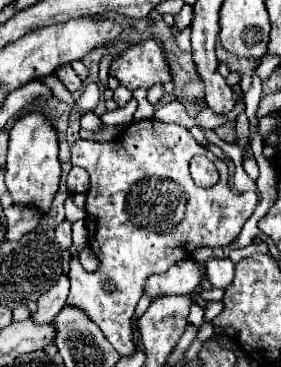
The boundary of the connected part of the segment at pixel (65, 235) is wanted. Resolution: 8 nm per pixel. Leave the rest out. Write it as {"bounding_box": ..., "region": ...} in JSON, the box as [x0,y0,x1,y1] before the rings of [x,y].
{"bounding_box":[55,220,72,250],"region":[[[68,220],[58,224],[58,228],[55,230],[55,238],[62,250],[70,248],[72,245],[72,224]]]}

